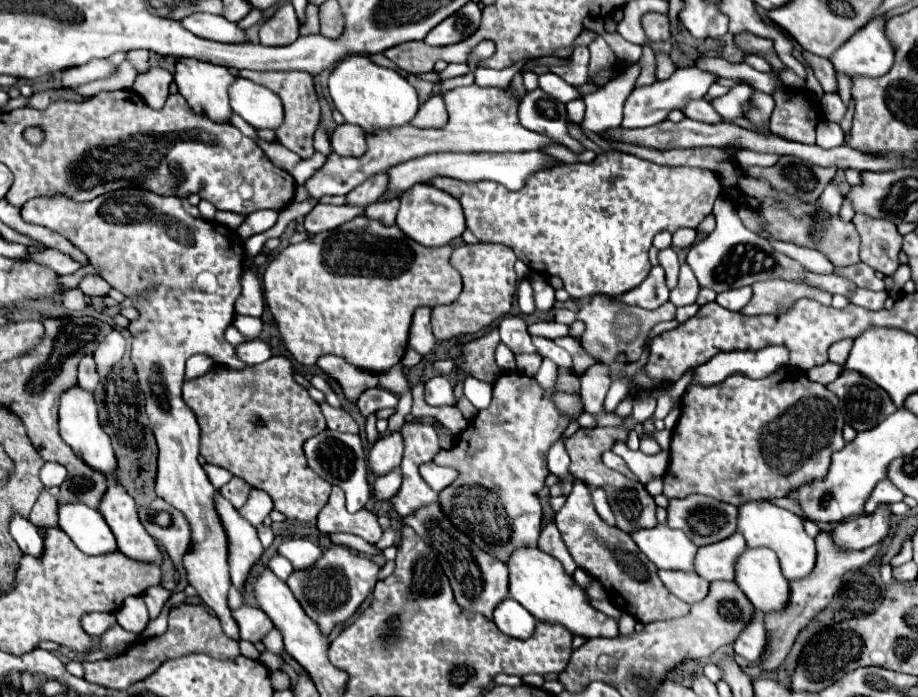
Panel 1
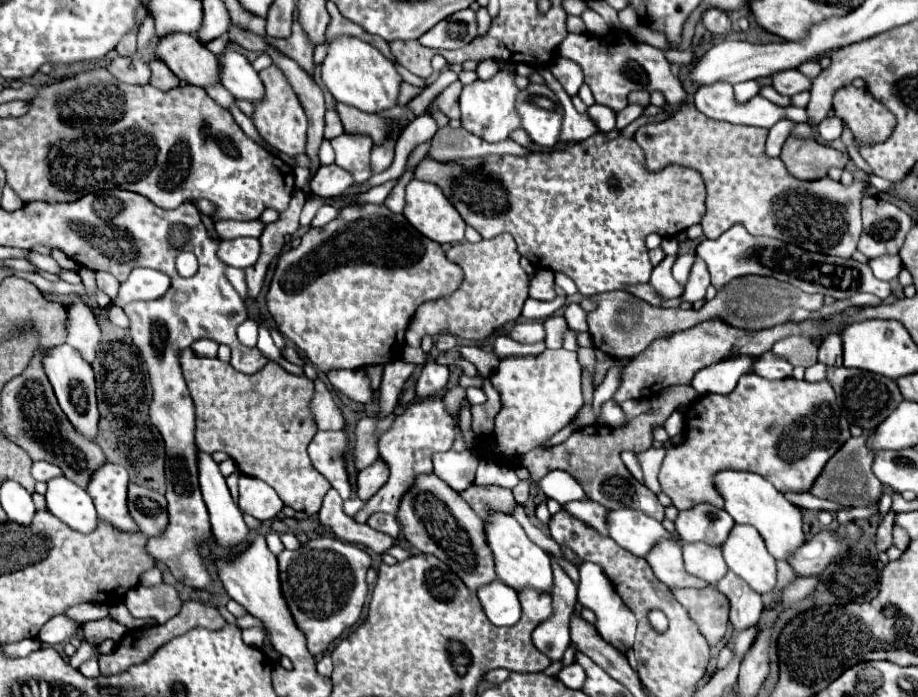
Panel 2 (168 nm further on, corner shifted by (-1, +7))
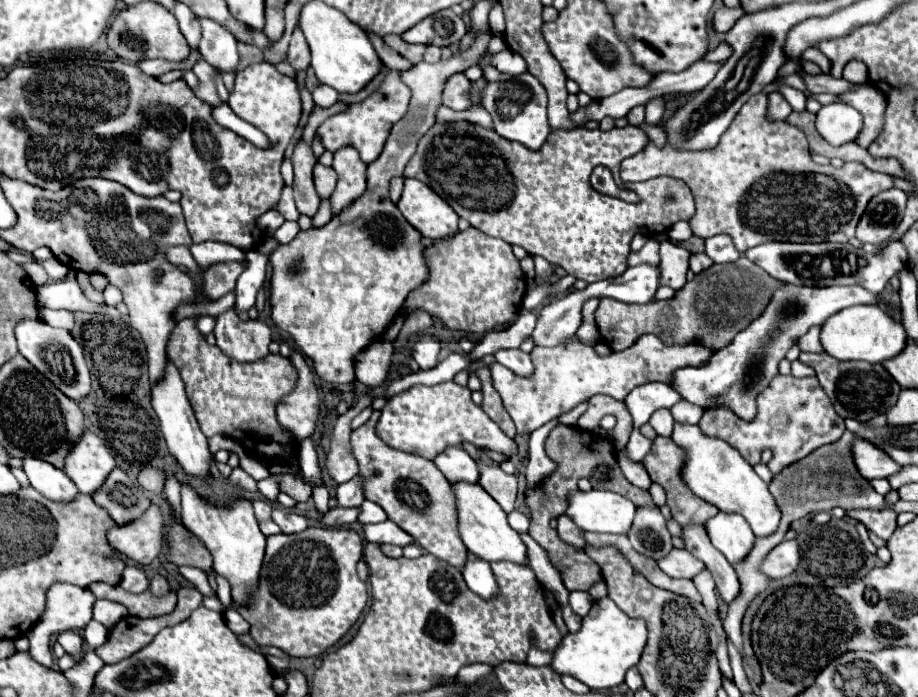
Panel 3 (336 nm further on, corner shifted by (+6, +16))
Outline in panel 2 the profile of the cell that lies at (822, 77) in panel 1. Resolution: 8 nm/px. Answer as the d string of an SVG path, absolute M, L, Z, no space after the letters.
M853 85L841 87L833 97L833 111L843 121L847 121L857 145L865 145L869 141L883 143L895 129L895 115L885 105L879 105L867 93L867 89L857 89Z

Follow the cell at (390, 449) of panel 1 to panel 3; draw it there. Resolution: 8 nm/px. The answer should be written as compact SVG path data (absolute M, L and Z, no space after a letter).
M356 474L352 480L344 482L338 486L336 490L336 498L338 498L338 504L340 506L360 506L366 498L364 498L364 488L362 488L362 478L360 474Z

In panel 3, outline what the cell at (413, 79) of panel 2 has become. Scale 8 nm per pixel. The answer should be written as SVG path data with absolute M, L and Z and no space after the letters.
M490 32L478 34L476 42L470 50L462 54L454 54L446 62L428 64L420 62L412 66L410 70L400 70L402 82L412 90L412 100L406 116L398 120L386 140L386 146L382 150L382 156L376 158L372 164L368 164L368 186L364 190L364 196L356 198L350 206L346 206L338 216L332 216L332 220L326 226L302 230L292 242L278 246L270 254L272 264L272 278L270 278L270 306L272 306L272 322L286 330L294 342L300 346L300 350L314 362L316 374L330 382L330 384L350 384L354 382L354 358L360 354L372 340L380 340L392 324L392 320L398 316L406 296L420 288L430 276L428 262L424 256L424 244L422 234L402 216L398 206L388 196L388 182L394 176L402 176L404 166L416 152L418 140L434 126L434 112L440 106L440 92L444 88L444 80L452 76L452 72L464 72L468 66L474 66L480 56L486 54L486 46L490 40Z

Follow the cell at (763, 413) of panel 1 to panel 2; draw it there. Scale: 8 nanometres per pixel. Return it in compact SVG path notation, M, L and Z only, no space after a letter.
M743 375L729 395L707 393L689 405L685 413L685 443L675 449L665 449L665 459L659 471L663 493L671 497L673 505L683 511L699 503L723 509L723 499L713 485L713 475L723 469L751 471L771 481L779 491L807 491L817 475L823 471L831 455L851 437L849 423L841 417L835 391L827 381L809 383L797 379L767 381L759 375Z

